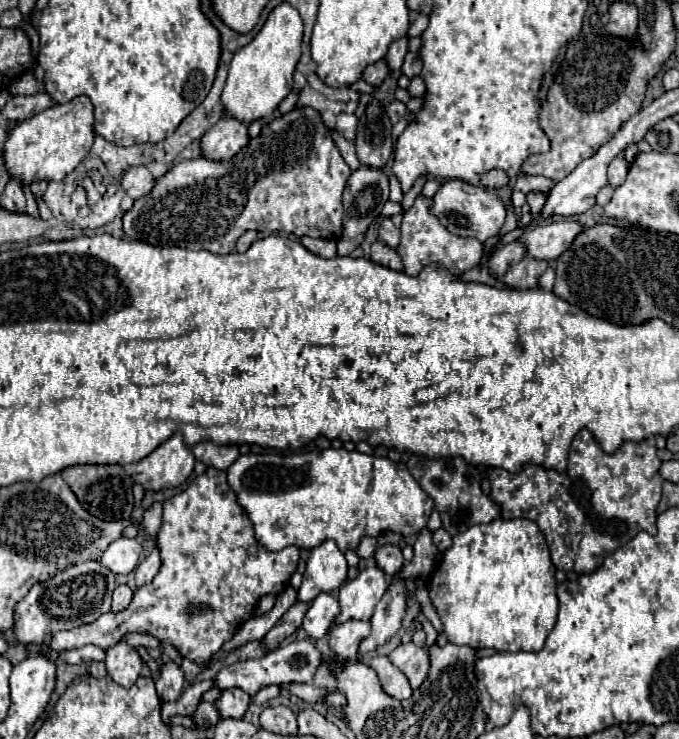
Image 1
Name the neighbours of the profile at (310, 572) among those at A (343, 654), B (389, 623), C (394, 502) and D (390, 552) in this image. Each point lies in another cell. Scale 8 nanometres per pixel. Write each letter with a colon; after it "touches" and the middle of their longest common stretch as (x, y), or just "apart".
A: apart
B: apart
C: touches (329, 539)
D: apart

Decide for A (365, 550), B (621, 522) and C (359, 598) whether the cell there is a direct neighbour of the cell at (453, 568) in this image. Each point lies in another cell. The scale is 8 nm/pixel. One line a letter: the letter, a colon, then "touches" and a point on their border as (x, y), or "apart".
A: apart
B: touches (540, 531)
C: apart

